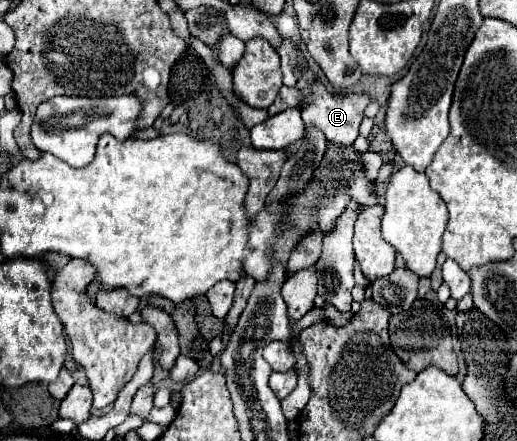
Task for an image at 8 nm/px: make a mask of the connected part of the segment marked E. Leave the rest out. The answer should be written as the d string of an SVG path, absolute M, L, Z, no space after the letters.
M313 81L311 83L311 101L301 107L301 119L305 125L311 125L315 129L319 129L329 143L335 145L353 145L353 141L359 135L359 123L363 121L363 109L369 105L369 97L367 95L331 95L327 91L327 87L321 81Z

